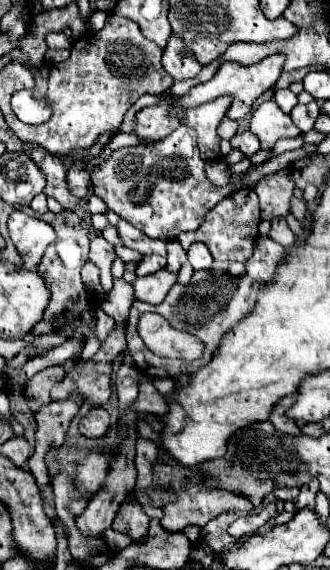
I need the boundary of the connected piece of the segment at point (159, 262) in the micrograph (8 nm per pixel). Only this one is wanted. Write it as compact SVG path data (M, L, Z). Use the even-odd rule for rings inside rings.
M148 255L148 257L142 257L142 261L140 261L138 269L136 269L136 275L144 277L144 275L150 275L150 273L156 273L162 267L166 267L166 259L164 257Z

